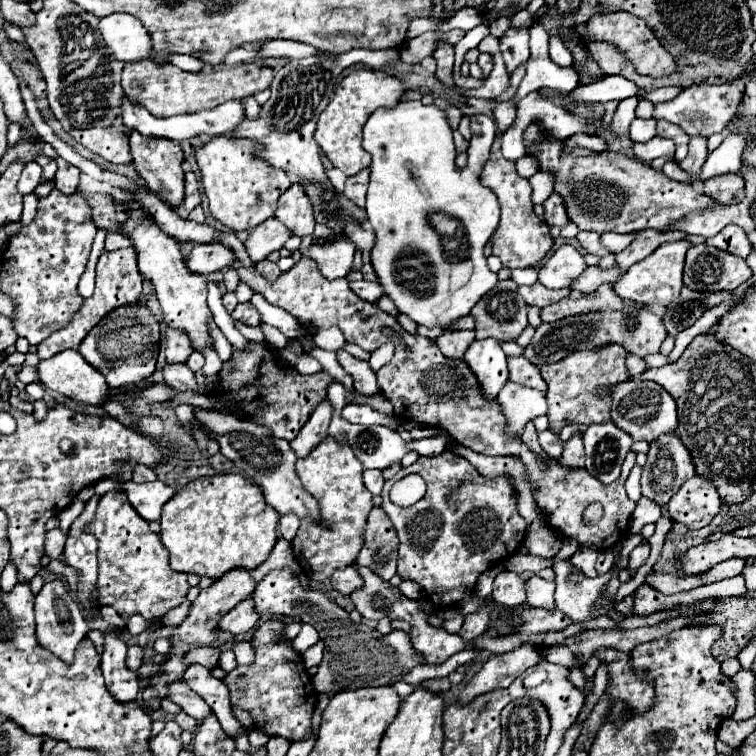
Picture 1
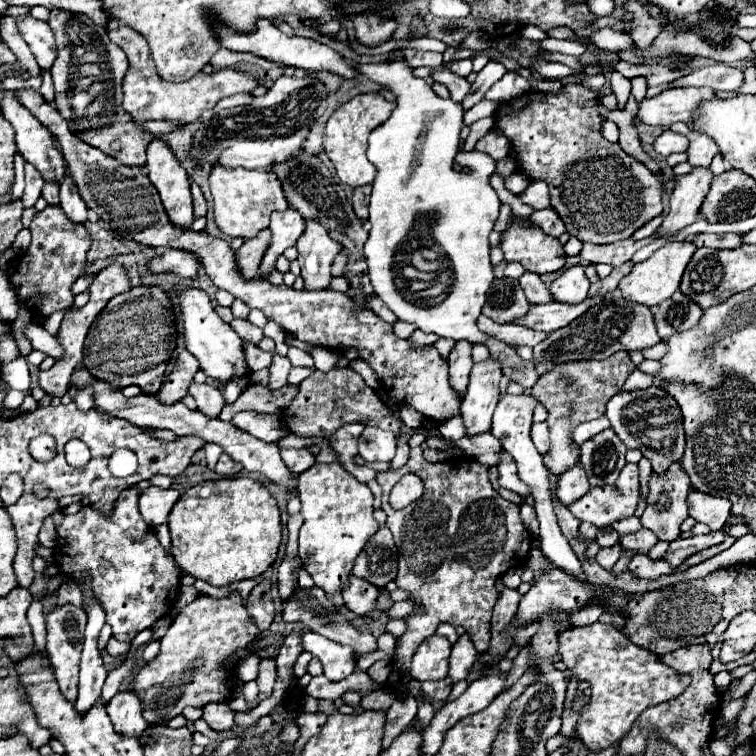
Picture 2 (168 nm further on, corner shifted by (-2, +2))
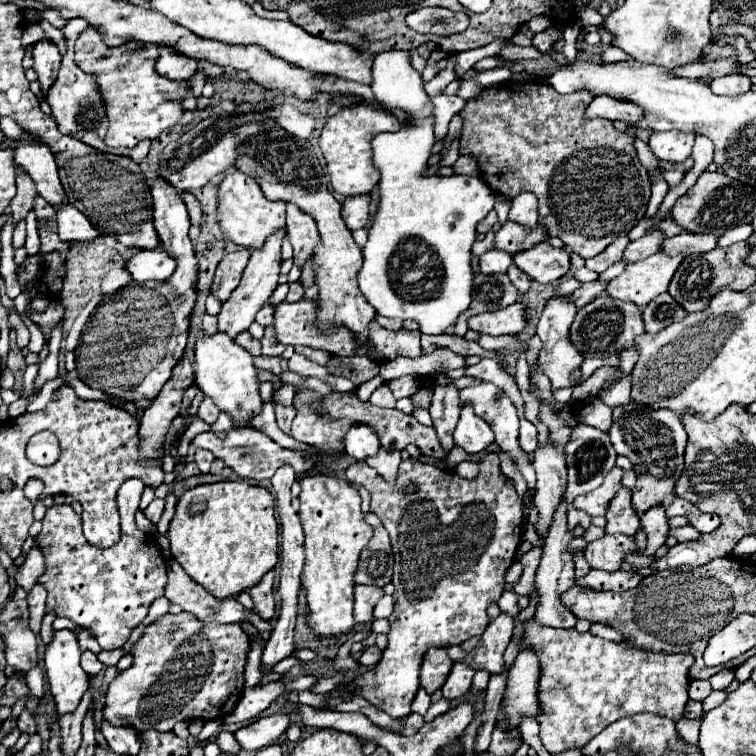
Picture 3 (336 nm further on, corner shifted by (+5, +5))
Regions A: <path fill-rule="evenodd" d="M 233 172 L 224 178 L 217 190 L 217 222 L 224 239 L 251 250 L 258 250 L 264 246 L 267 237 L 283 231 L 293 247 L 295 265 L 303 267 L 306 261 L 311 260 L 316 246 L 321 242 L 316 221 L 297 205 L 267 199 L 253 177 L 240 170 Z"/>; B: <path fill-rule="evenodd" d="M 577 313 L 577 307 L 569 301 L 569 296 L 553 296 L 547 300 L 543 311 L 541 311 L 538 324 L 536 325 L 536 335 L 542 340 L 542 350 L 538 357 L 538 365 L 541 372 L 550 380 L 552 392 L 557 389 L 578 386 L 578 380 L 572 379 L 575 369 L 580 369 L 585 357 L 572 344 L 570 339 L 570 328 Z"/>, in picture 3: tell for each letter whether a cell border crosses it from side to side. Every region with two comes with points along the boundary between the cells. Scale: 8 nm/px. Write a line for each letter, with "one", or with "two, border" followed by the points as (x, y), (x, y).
A: two, border (287, 204), (285, 211), (286, 232)
B: one

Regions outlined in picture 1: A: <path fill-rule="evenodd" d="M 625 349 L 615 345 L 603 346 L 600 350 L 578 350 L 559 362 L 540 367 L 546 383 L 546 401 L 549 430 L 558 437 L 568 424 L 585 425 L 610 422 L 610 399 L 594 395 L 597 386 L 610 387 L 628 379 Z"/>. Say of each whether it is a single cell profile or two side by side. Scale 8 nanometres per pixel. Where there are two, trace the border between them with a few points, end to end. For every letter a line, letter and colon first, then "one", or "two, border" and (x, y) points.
A: one

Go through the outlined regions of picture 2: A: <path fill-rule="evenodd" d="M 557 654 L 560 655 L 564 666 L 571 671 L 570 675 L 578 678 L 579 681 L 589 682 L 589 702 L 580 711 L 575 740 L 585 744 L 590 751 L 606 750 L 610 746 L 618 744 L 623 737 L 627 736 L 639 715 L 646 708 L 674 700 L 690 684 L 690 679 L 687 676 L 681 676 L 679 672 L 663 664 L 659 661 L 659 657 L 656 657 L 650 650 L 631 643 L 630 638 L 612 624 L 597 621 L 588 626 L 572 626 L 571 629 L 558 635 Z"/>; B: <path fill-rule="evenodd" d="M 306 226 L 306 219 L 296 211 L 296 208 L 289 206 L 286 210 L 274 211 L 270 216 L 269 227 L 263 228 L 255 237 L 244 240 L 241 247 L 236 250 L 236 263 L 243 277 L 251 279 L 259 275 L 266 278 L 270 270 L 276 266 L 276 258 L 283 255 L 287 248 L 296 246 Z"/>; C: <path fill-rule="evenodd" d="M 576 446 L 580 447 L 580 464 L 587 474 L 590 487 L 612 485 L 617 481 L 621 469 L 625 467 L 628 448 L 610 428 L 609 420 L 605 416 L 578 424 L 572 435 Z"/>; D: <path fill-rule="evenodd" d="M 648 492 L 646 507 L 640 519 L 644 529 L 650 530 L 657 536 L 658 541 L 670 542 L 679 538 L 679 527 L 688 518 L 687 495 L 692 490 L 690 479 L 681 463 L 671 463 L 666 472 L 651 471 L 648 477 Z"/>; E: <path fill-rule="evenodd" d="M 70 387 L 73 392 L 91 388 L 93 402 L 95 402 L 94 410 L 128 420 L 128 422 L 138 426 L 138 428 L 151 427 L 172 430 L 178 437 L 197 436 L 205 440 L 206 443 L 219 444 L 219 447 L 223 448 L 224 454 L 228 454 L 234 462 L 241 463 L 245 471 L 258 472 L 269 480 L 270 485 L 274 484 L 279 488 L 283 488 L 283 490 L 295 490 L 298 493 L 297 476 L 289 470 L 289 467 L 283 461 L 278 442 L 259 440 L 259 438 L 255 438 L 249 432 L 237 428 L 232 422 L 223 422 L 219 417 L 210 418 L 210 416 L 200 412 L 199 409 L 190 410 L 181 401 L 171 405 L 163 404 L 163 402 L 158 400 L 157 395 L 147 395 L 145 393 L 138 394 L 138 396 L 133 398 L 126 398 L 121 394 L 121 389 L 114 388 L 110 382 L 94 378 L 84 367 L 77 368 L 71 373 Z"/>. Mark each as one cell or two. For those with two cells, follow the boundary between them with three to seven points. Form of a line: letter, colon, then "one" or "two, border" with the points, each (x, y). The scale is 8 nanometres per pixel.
A: one
B: two, border (269, 227), (271, 232), (270, 242), (261, 256), (258, 274)
C: two, border (609, 427), (607, 426), (599, 430), (580, 447)
D: one
E: one

